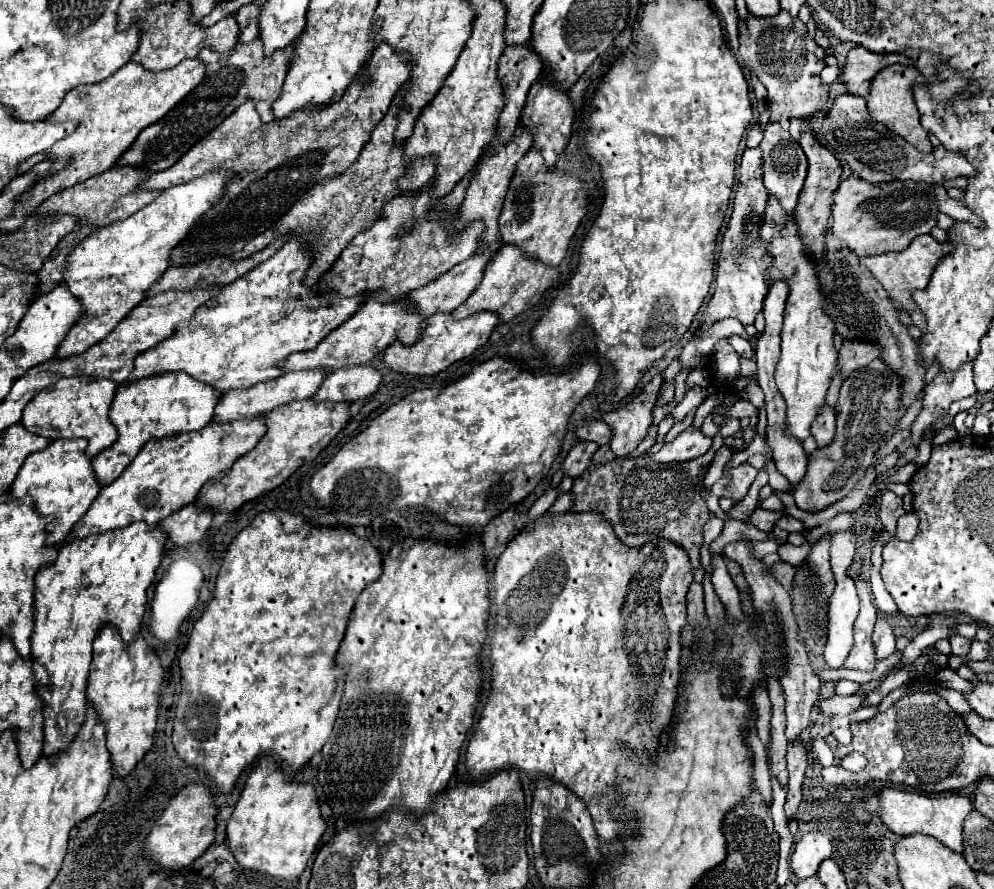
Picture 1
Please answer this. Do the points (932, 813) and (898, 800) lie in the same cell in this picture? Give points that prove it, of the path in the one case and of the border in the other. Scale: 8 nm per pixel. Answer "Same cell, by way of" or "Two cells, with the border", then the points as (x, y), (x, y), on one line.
Same cell, by way of (914, 809)

